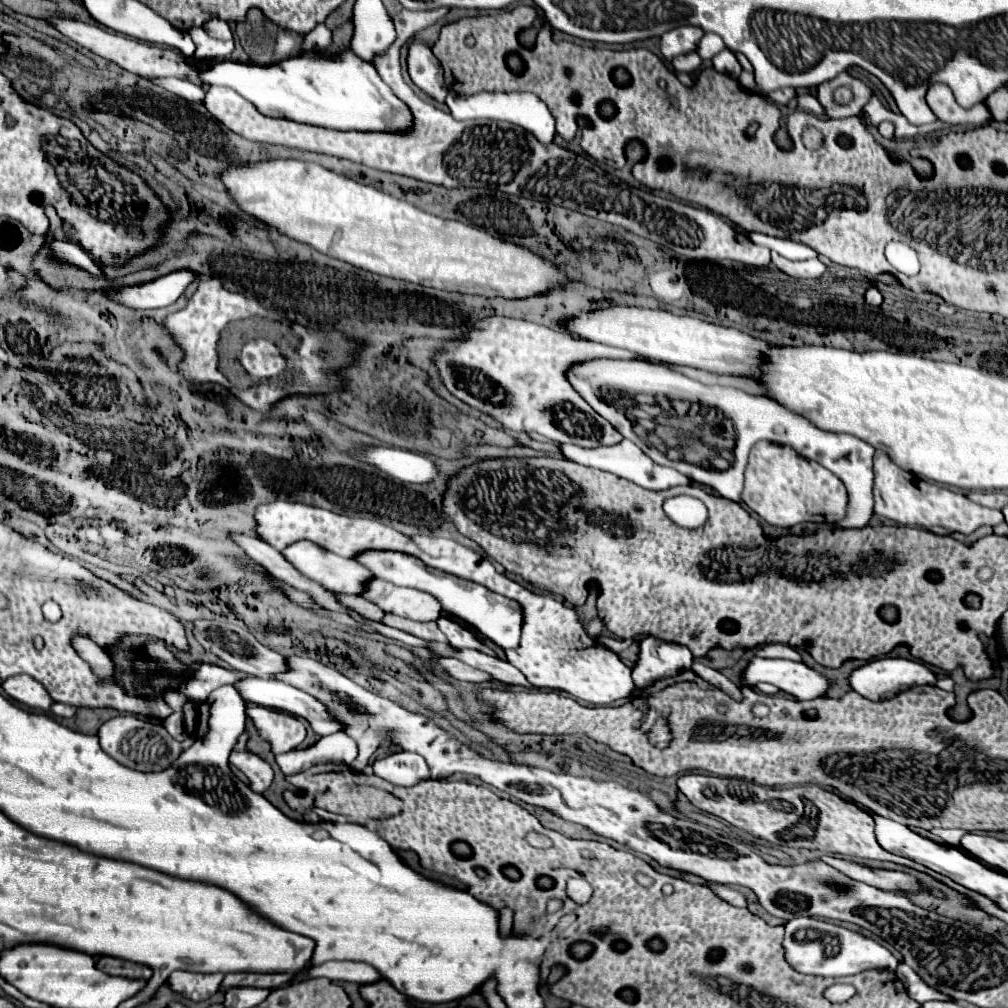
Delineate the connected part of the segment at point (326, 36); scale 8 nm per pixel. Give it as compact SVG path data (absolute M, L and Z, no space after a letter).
M325 24L315 26L315 30L311 30L305 36L305 46L303 50L325 50L331 44L331 30Z

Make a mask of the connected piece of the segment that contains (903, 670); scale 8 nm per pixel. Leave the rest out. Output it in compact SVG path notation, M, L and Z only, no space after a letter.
M879 658L853 670L849 676L851 688L875 702L893 698L911 686L935 682L937 676L927 664L907 658Z

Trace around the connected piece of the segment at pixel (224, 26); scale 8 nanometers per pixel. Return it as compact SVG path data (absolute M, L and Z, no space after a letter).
M211 16L211 18L203 24L203 30L205 30L211 38L217 38L217 40L233 40L233 32L231 32L229 22L221 20L219 16Z

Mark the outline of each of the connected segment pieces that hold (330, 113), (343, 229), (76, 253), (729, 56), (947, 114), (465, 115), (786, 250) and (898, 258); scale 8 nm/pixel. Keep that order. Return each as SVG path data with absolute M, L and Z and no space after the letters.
M339 46L339 50L335 52L335 54L325 54L325 52L303 52L303 54L299 54L299 56L293 56L293 58L287 58L287 60L281 60L281 62L277 62L277 64L271 64L271 66L259 66L261 68L261 102L273 102L273 106L275 104L279 104L279 106L283 106L285 108L285 116L281 116L281 118L287 118L287 120L295 120L295 122L305 122L305 124L315 124L315 126L323 126L323 128L335 128L335 130L361 130L361 132L371 132L371 130L375 130L375 132L387 132L387 130L409 130L411 128L411 112L409 112L409 108L391 92L391 88L379 78L379 74L377 74L377 70L373 68L373 64L371 62L367 62L367 60L363 60L361 56L357 56L353 50L351 50L351 46Z
M287 158L247 166L227 164L221 180L233 202L249 216L321 254L379 276L447 292L503 298L535 296L567 280L551 262L525 246L471 224L437 218L313 162Z
M53 242L51 248L53 248L55 258L59 258L59 260L77 264L79 268L85 268L85 270L89 270L89 272L93 272L93 274L99 274L99 272L101 272L99 266L87 256L87 252L85 252L81 246L73 244L73 242Z
M723 50L723 52L719 52L717 56L713 56L713 68L717 70L717 72L729 72L733 78L737 78L739 76L739 72L741 72L741 64L737 62L737 58L735 58L735 54L731 52L731 50Z
M933 84L929 88L927 104L933 110L933 114L939 120L947 122L947 124L973 124L973 126L979 126L979 124L985 124L991 118L985 104L979 104L979 106L969 108L969 110L961 108L955 102L951 90L945 84Z
M449 92L447 96L447 106L451 110L451 116L455 120L479 120L479 118L489 118L489 120L503 120L511 122L515 126L520 126L527 132L533 134L539 142L551 144L555 138L555 118L551 116L547 104L537 98L531 92L479 92L473 96L459 96L455 92Z
M749 234L751 242L765 246L769 250L775 250L777 254L785 256L787 260L807 260L807 258L815 258L817 252L801 242L791 242L791 240L781 240L781 238L773 238L767 234Z
M889 242L885 248L885 256L889 264L893 264L897 270L901 270L907 276L913 276L919 272L917 252L903 242Z

